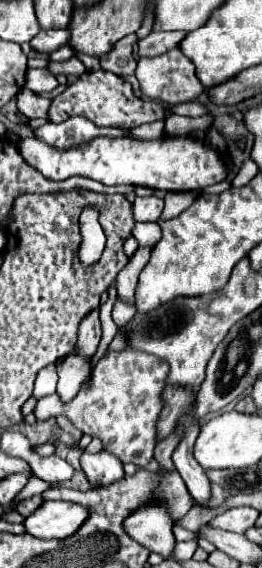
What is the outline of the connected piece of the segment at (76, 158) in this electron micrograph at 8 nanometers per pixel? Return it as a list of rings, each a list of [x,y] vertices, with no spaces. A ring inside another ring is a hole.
[[[164,134],[150,142],[134,138],[96,138],[72,150],[56,150],[38,138],[22,138],[18,142],[18,150],[32,168],[36,168],[40,174],[44,174],[44,178],[54,182],[72,176],[84,176],[106,186],[132,184],[166,192],[192,192],[204,190],[206,186],[222,182],[228,176],[222,156],[212,146],[190,136]]]

